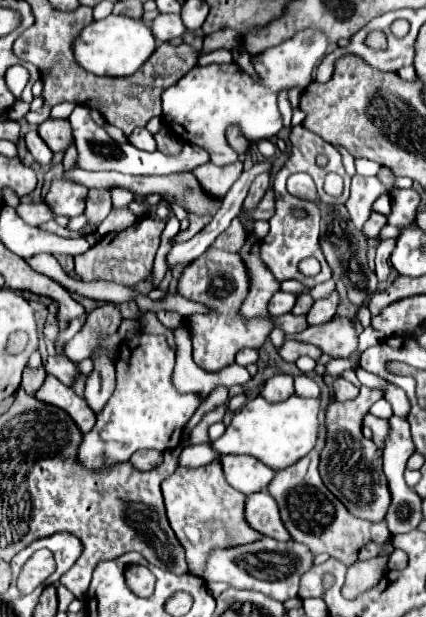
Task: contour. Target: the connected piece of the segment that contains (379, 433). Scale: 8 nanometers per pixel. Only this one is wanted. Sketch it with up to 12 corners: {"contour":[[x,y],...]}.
{"contour":[[366,414],[362,420],[374,432],[374,442],[382,448],[388,420]]}

